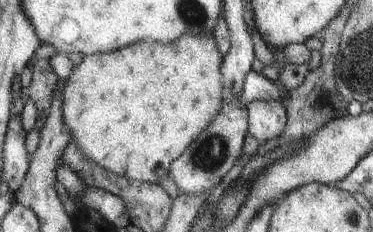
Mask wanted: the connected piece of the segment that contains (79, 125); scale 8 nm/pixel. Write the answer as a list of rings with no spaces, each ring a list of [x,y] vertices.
[[[184,34],[176,38],[176,43],[156,43],[156,41],[134,42],[132,47],[126,46],[119,50],[108,53],[96,52],[83,57],[79,65],[73,66],[72,75],[66,79],[65,88],[62,92],[63,118],[67,126],[71,129],[71,137],[81,149],[83,156],[91,162],[97,163],[105,170],[111,171],[119,176],[129,177],[131,180],[154,184],[154,181],[162,179],[168,175],[168,167],[172,161],[180,157],[184,150],[206,129],[212,120],[220,113],[225,89],[222,79],[223,55],[219,52],[216,40],[212,34]]]

